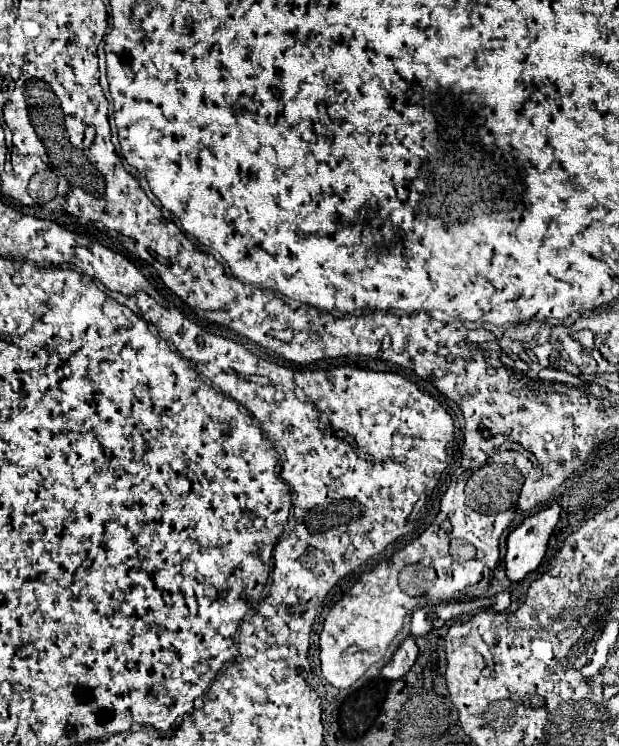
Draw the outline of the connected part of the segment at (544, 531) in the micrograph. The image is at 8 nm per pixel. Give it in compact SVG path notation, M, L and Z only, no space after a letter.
M552 502L550 508L528 516L516 530L508 534L508 552L504 564L512 586L520 584L526 574L534 572L540 566L548 550L548 540L558 524L558 514L560 506L558 502Z

